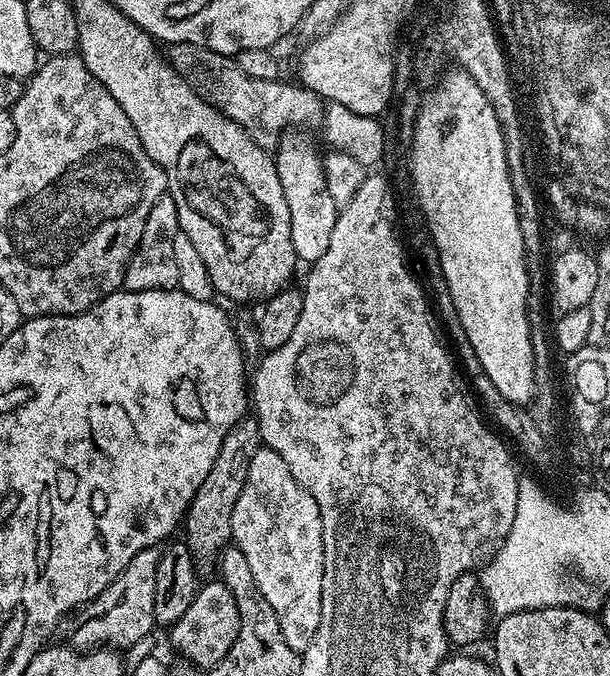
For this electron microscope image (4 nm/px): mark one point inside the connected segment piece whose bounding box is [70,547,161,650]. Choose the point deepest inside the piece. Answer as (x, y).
(123, 614)

